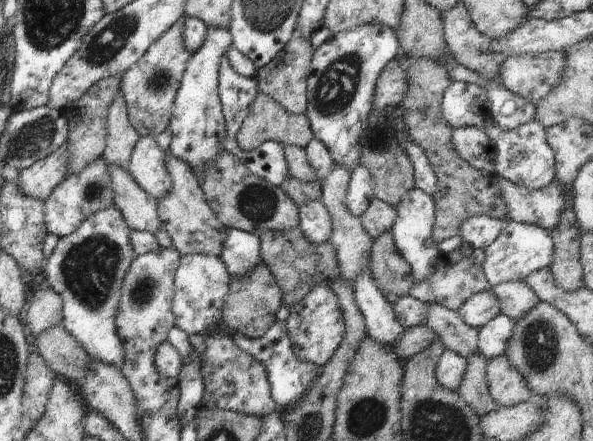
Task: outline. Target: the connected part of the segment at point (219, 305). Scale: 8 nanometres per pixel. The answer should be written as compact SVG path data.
M189 254L180 257L180 265L174 273L174 299L172 312L175 327L187 334L202 334L206 331L221 330L224 301L228 296L230 275L221 257L209 254Z

